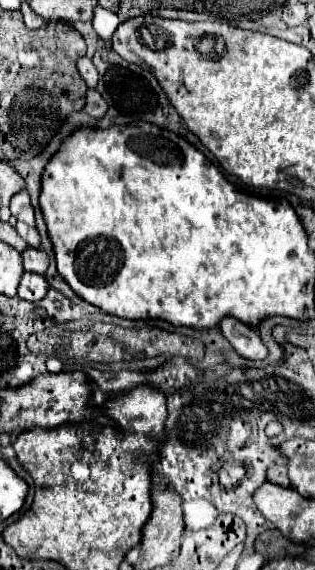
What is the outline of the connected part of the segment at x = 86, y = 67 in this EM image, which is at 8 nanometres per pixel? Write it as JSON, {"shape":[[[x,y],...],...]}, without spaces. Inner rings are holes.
{"shape":[[[81,57],[81,59],[77,61],[77,69],[79,69],[81,77],[85,79],[87,87],[89,87],[89,89],[95,89],[99,77],[97,77],[97,69],[95,69],[95,65],[91,63],[91,59],[89,59],[89,57]]]}

